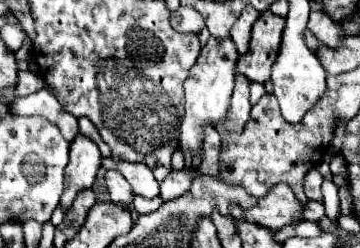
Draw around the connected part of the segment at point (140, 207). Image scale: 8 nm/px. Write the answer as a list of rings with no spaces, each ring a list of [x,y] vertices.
[[[159,195],[153,199],[136,196],[133,203],[135,211],[139,215],[142,215],[157,210],[164,203],[164,201]]]

